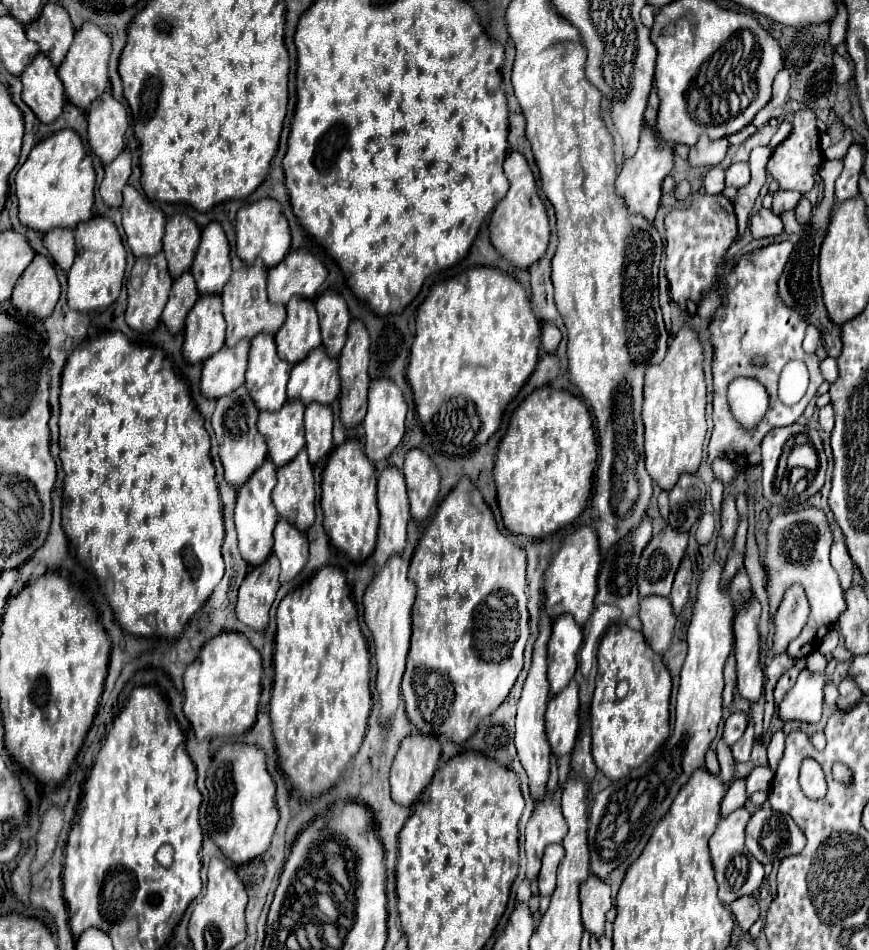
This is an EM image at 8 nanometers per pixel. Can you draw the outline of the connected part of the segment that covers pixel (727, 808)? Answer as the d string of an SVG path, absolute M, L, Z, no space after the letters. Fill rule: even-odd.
M738 778L730 784L730 788L726 790L724 794L724 800L722 800L722 808L720 808L720 814L722 816L728 816L730 812L738 810L744 806L746 802L746 778Z

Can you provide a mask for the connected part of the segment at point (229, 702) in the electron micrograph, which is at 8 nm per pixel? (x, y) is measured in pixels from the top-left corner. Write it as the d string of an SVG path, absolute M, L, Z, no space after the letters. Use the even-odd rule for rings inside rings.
M222 632L210 638L200 650L198 658L184 672L184 714L190 720L196 740L220 738L230 734L242 734L252 728L256 722L258 700L260 700L260 682L262 682L262 658L258 650L252 648L248 638L238 632Z

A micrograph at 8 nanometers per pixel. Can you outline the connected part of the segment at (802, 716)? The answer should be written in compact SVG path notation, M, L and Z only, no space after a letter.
M810 670L800 672L794 688L784 696L780 704L780 720L798 720L816 724L816 718L822 716L822 688L826 684L824 674L816 674Z

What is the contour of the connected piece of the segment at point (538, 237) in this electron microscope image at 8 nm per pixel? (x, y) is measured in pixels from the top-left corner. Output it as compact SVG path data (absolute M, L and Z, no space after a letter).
M520 152L508 154L508 158L504 162L504 172L506 172L506 178L510 182L510 190L492 212L492 218L488 224L490 242L502 258L512 262L516 268L526 270L534 262L538 262L548 248L548 240L550 240L548 214L544 208L544 202L538 196L534 174L528 168L526 158Z

